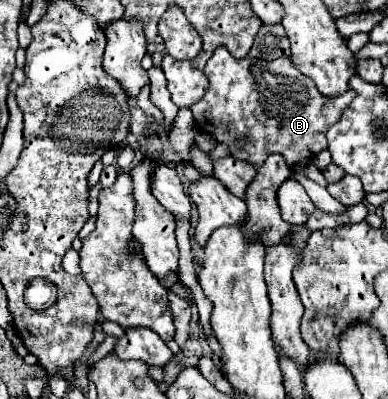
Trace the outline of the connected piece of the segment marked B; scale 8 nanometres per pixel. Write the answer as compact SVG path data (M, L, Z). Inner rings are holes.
M218 47L214 55L208 59L204 67L204 75L210 81L208 91L200 101L196 101L190 109L194 113L194 119L198 123L200 131L208 131L214 135L218 143L226 143L232 149L232 155L236 159L250 161L252 165L260 167L268 155L282 153L286 157L286 163L292 167L302 161L310 161L312 155L326 149L326 131L342 117L344 109L354 101L356 91L348 89L346 93L328 99L322 97L320 91L314 87L314 81L302 75L290 61L290 57L278 57L276 61L260 61L252 57L236 59L230 55L226 47ZM236 139L242 139L246 143L234 143Z

